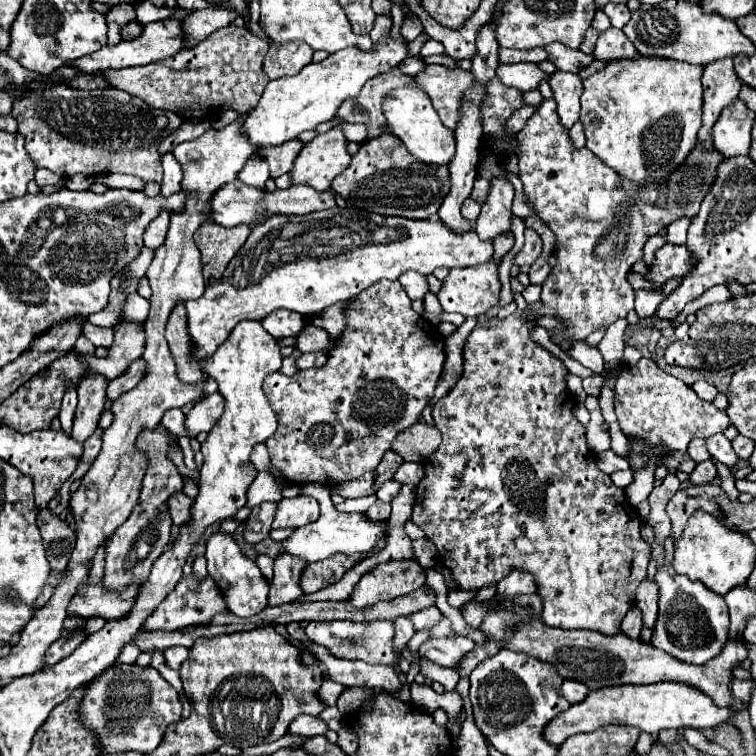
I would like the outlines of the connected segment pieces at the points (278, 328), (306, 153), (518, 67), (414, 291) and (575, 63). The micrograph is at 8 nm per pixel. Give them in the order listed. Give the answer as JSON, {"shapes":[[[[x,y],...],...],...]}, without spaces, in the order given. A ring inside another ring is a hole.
{"shapes":[[[[281,309],[281,311],[269,313],[269,317],[265,317],[261,323],[273,337],[283,339],[283,337],[297,335],[303,329],[303,315]]],[[[331,129],[305,143],[291,169],[291,185],[309,185],[315,191],[331,189],[331,181],[349,165],[347,139],[339,129]]],[[[499,63],[497,67],[497,77],[501,79],[503,85],[515,87],[519,91],[531,91],[539,87],[539,81],[545,77],[545,73],[533,65],[533,63]]],[[[413,271],[403,273],[399,277],[399,283],[403,285],[403,289],[409,295],[409,299],[423,299],[423,295],[429,291],[425,275],[419,275],[419,273],[413,273]]],[[[551,43],[543,47],[547,51],[547,59],[559,69],[559,71],[571,71],[577,73],[581,67],[587,67],[593,61],[593,55],[585,55],[579,49],[569,49],[561,43]]]]}

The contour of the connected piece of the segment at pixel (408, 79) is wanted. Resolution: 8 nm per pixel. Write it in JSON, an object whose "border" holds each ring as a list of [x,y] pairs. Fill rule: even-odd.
{"border":[[[395,67],[391,73],[373,77],[373,81],[367,81],[355,99],[343,101],[343,105],[337,109],[335,117],[345,123],[363,123],[367,127],[367,139],[381,137],[383,133],[389,133],[387,119],[381,109],[383,99],[393,89],[409,87],[409,85],[413,85],[413,81],[415,81],[415,77],[401,73],[399,67]]]}

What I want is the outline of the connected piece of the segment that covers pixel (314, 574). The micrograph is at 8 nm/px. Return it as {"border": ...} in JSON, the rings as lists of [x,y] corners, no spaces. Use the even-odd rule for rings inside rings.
{"border":[[[377,541],[377,545],[367,551],[367,553],[353,553],[353,555],[345,555],[345,553],[337,553],[327,557],[325,561],[317,561],[313,565],[307,565],[301,573],[301,589],[305,595],[315,593],[327,585],[337,583],[351,567],[355,567],[359,561],[377,555],[381,549],[385,547],[385,541]]]}

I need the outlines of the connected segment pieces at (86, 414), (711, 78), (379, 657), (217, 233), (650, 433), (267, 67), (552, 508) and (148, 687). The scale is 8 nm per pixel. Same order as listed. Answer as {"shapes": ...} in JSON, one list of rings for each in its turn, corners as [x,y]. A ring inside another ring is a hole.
{"shapes":[[[[89,375],[85,381],[81,381],[77,393],[79,393],[79,405],[75,411],[73,421],[73,439],[79,443],[85,443],[93,431],[99,425],[99,417],[103,413],[105,405],[105,389],[107,379],[101,375]]],[[[715,61],[703,71],[703,125],[697,131],[697,141],[703,151],[713,151],[711,127],[721,111],[731,105],[741,89],[741,81],[733,69],[733,61]]],[[[309,621],[305,625],[305,633],[313,643],[325,645],[335,657],[343,659],[361,659],[365,663],[381,663],[381,665],[395,665],[399,663],[391,641],[395,635],[391,621],[371,621],[371,623],[353,623],[353,621]]],[[[203,223],[195,233],[197,249],[201,251],[203,277],[221,277],[231,257],[241,249],[251,233],[249,225],[221,227],[217,223]]],[[[645,357],[639,359],[637,365],[621,365],[613,391],[621,431],[627,439],[645,443],[655,451],[685,451],[693,437],[705,439],[709,435],[723,433],[731,423],[725,411],[719,411],[709,401],[701,401],[681,379],[661,371],[651,359]]],[[[271,43],[265,61],[263,61],[263,71],[269,79],[279,79],[285,75],[299,73],[307,63],[311,63],[313,51],[309,45],[301,43],[289,43],[289,45],[275,45]]],[[[519,313],[509,315],[507,319],[497,319],[497,317],[479,317],[477,327],[471,331],[465,343],[465,363],[463,363],[463,375],[457,381],[457,385],[443,397],[435,407],[433,407],[433,419],[437,429],[443,435],[441,445],[437,447],[437,457],[435,453],[423,461],[425,477],[417,485],[417,501],[413,505],[413,523],[417,524],[427,535],[429,541],[435,543],[439,551],[439,561],[451,571],[453,579],[457,581],[459,589],[463,591],[479,591],[483,587],[499,583],[511,567],[529,571],[533,579],[537,581],[537,595],[543,601],[543,611],[541,619],[545,625],[551,627],[561,627],[561,629],[593,629],[603,635],[617,635],[621,631],[621,621],[625,613],[635,605],[635,591],[639,583],[647,577],[647,565],[649,565],[649,555],[651,547],[641,535],[641,519],[637,517],[635,509],[631,509],[629,501],[625,499],[623,489],[615,487],[609,479],[607,473],[599,471],[595,465],[595,453],[589,451],[585,443],[585,427],[571,415],[571,409],[575,405],[573,399],[569,399],[567,383],[565,383],[565,365],[561,359],[553,357],[547,349],[541,345],[533,343],[529,337],[531,323],[523,323]],[[511,535],[523,535],[527,541],[519,543]]],[[[111,665],[85,687],[75,713],[97,737],[99,753],[151,753],[163,739],[165,727],[181,719],[181,701],[179,693],[151,665]]]]}

